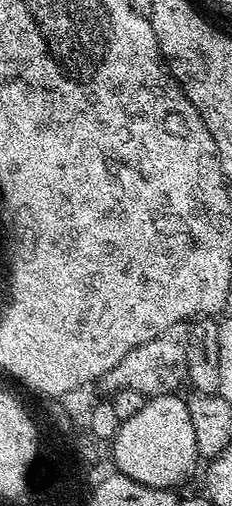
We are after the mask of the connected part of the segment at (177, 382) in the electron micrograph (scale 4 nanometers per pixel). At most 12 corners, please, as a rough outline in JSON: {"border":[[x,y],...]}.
{"border":[[189,323],[133,348],[102,375],[110,394],[179,391],[190,371]]}

